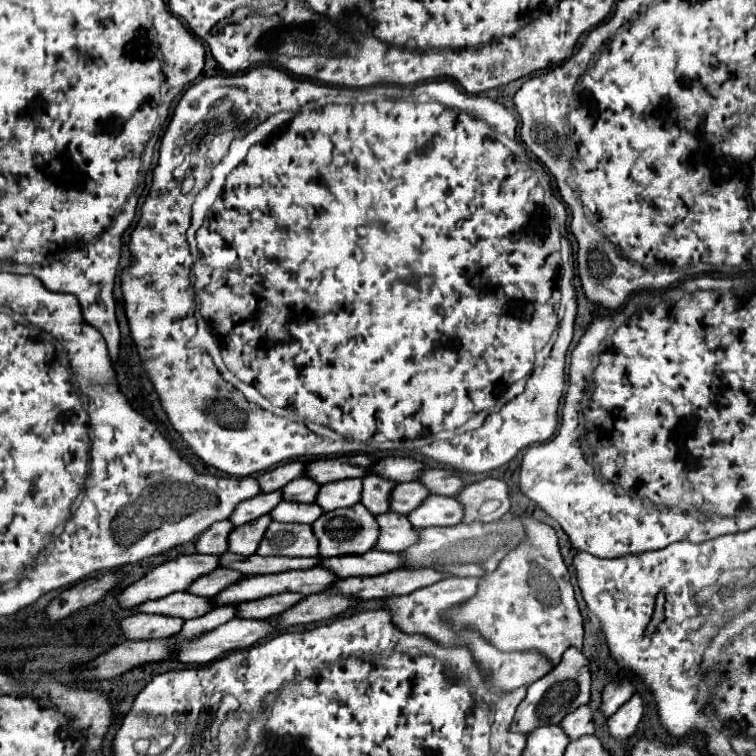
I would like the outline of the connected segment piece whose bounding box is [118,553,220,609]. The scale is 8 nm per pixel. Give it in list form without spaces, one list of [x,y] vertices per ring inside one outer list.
[[[194,553],[194,555],[180,555],[172,561],[166,561],[158,567],[154,567],[148,575],[144,575],[140,581],[132,583],[128,589],[124,589],[120,595],[118,595],[118,601],[122,607],[138,607],[138,603],[146,603],[146,601],[154,601],[154,599],[162,599],[170,593],[176,593],[176,591],[186,591],[190,583],[194,583],[196,579],[212,573],[214,569],[220,567],[220,557],[216,555],[202,555],[202,553]]]

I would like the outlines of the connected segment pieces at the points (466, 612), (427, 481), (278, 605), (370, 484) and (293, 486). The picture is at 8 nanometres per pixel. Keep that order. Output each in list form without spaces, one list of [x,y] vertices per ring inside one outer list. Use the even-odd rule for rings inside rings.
[[[520,519],[524,521],[528,539],[510,551],[494,573],[482,577],[478,593],[460,607],[454,607],[450,619],[456,629],[478,629],[502,651],[538,649],[558,665],[568,647],[576,645],[582,649],[582,615],[554,529],[534,519]]]
[[[426,469],[420,477],[420,483],[428,487],[430,493],[436,495],[458,495],[460,489],[464,489],[462,477],[452,469]]]
[[[278,593],[238,605],[238,617],[246,619],[268,619],[282,615],[288,607],[294,607],[302,599],[300,593]]]
[[[368,475],[362,479],[364,489],[362,489],[362,503],[374,513],[382,515],[390,511],[388,499],[392,499],[392,487],[398,483],[392,483],[392,479],[384,479],[380,475]]]
[[[308,477],[294,479],[282,489],[286,501],[298,501],[298,503],[314,503],[318,491],[320,491],[320,485]]]

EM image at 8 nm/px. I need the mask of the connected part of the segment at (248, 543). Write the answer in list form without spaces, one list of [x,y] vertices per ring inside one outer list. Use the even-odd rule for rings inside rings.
[[[262,515],[260,519],[246,523],[244,527],[236,527],[228,539],[228,545],[230,545],[228,551],[238,553],[238,555],[254,555],[270,521],[272,521],[270,515]]]

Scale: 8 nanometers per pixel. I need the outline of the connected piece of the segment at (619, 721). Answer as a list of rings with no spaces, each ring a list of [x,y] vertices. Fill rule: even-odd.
[[[634,693],[630,701],[626,701],[610,719],[608,719],[608,727],[610,727],[610,733],[616,737],[616,739],[626,739],[630,737],[640,719],[644,715],[644,699],[640,693]]]

